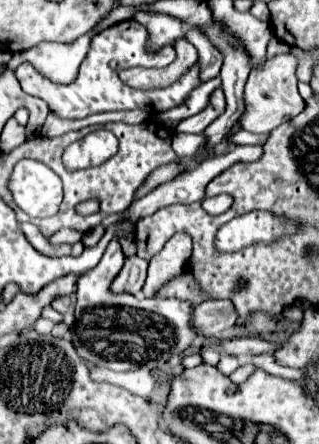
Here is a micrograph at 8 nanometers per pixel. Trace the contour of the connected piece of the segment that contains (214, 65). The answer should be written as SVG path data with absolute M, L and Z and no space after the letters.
M188 28L186 36L190 36L190 42L196 44L196 48L198 48L198 60L202 62L202 80L206 82L210 78L216 78L220 74L220 66L222 66L220 50L198 28Z

